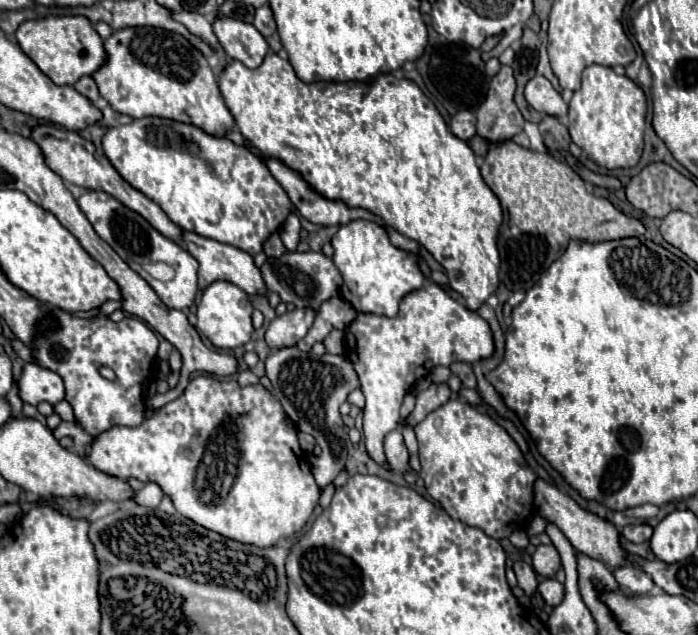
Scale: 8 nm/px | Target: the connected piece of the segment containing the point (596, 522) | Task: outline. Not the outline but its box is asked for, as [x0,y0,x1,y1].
[535,479,625,567]

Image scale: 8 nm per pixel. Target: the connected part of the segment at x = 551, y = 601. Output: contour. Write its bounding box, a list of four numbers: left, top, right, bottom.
[539,579,563,607]

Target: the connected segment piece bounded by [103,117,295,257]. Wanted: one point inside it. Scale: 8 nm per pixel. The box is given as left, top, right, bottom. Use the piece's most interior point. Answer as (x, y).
(206, 184)

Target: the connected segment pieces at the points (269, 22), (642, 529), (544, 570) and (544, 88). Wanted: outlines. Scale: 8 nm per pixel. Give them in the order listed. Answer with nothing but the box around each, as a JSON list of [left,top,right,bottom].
[[253,5,277,37],[621,523,653,543],[533,545,561,577],[525,75,567,117]]

